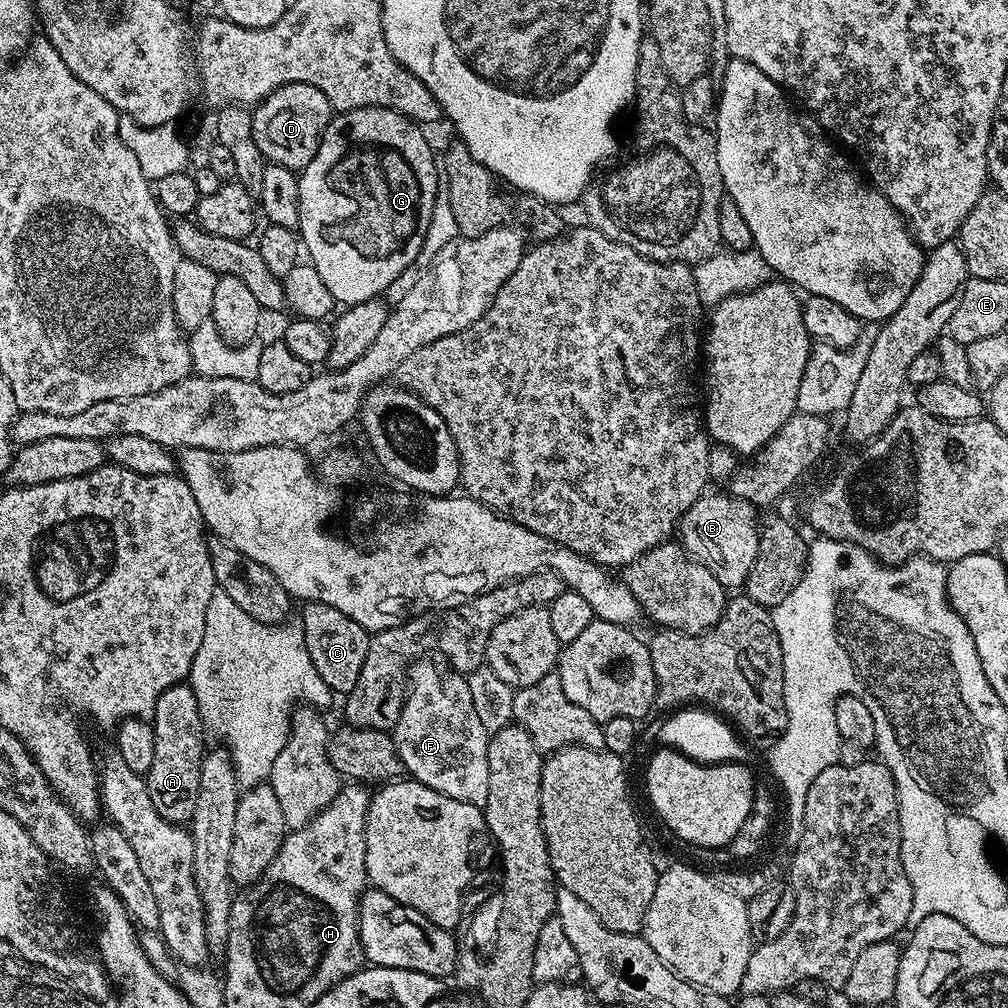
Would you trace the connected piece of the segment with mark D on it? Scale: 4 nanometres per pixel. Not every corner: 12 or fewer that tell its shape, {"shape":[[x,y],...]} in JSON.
{"shape":[[284,84],[255,105],[265,161],[308,167],[333,115],[326,94]]}

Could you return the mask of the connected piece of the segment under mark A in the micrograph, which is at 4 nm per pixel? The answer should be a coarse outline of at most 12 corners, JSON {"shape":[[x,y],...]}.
{"shape":[[191,684],[158,698],[150,802],[187,825],[206,729]]}

